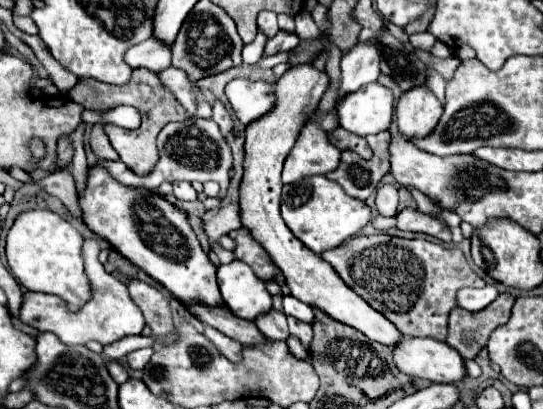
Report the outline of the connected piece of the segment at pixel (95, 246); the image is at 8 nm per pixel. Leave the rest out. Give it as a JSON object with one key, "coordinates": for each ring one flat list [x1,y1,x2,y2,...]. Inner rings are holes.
{"coordinates":[[99,236,85,238,83,242,83,262,85,262,85,274,89,278,91,286,91,298,87,304,71,312,65,304,63,298,57,298,53,294,43,294,43,292,25,292,23,294,23,304,19,308,19,318,23,324,35,326,41,332,53,332,63,344,75,346,75,344,87,344,89,340,97,340,101,344,111,344,123,336,129,334,141,334,145,320,139,310,139,306,131,300,127,286,117,280,113,274,105,272,103,264,99,262]]}

